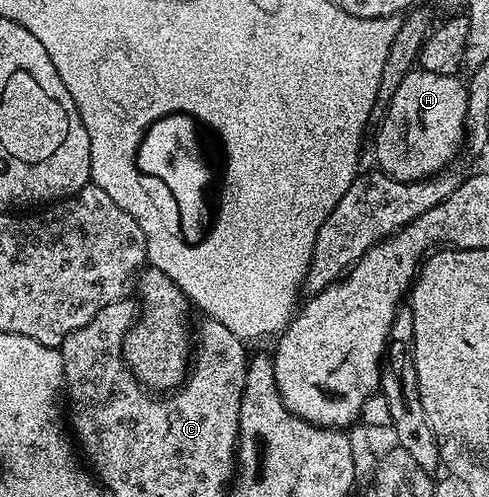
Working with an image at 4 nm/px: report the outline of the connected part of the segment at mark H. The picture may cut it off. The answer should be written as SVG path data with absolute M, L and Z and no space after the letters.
M414 68L393 94L389 107L378 122L375 161L382 172L398 181L423 181L443 172L465 145L467 87L458 76L433 75Z

